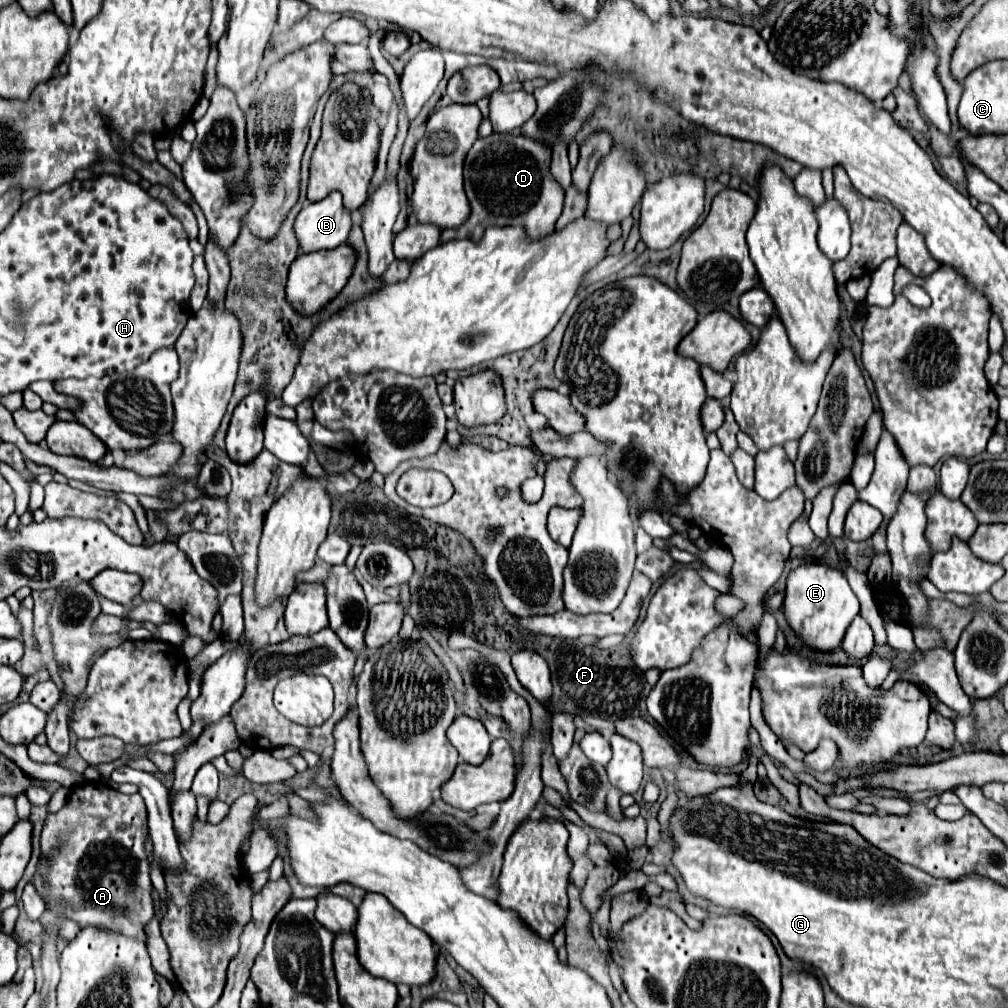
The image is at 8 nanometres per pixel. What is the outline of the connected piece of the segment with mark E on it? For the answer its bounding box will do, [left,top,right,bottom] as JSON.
[783,562,859,652]

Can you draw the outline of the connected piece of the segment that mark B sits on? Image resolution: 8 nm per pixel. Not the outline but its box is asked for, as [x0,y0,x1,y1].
[295,192,351,252]

